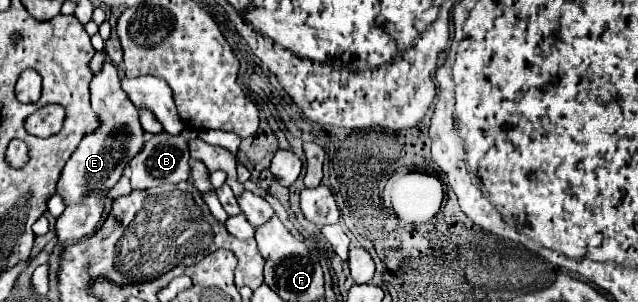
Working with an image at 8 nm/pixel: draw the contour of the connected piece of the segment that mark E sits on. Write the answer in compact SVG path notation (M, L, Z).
M106 59L100 73L94 75L90 81L90 93L92 109L100 117L100 129L82 139L56 185L57 194L66 203L66 211L56 221L58 241L80 241L96 231L102 221L106 191L120 179L122 169L144 145L144 131L138 121L138 111L122 91L116 65L112 61Z

